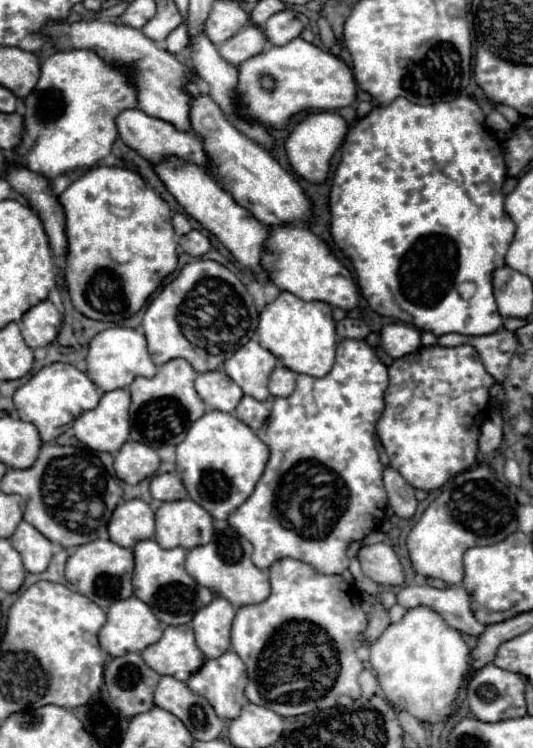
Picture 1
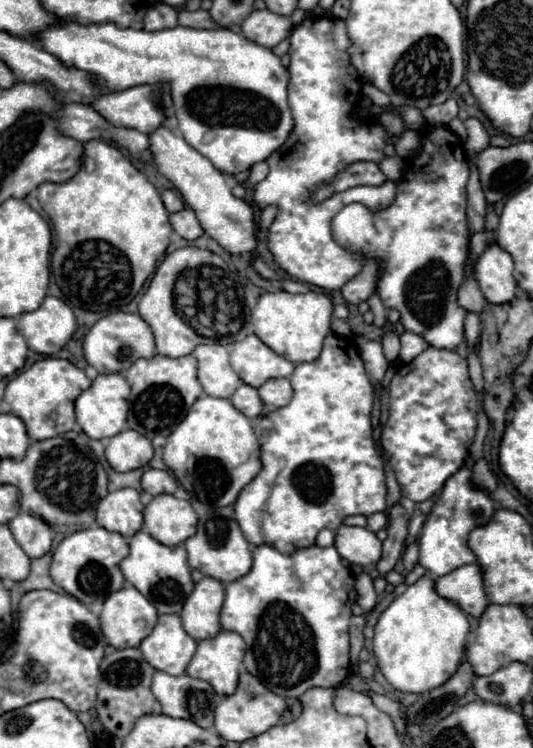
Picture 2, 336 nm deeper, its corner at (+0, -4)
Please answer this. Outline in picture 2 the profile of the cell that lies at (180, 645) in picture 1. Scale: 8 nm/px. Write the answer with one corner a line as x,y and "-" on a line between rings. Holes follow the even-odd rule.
161,614
153,632
139,644
143,658
157,670
167,674
183,674
197,642
183,630
181,618
175,614

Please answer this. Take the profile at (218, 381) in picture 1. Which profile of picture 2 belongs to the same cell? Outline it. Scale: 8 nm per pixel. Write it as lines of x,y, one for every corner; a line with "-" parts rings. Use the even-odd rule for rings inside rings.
201,344
193,356
199,362
199,382
205,394
215,398
229,398
243,380
229,364
229,352
223,344

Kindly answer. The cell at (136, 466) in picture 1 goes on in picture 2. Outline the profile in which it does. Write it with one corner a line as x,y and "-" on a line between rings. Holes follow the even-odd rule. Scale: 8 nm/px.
123,430
115,434
105,448
107,462
117,472
129,472
135,468
143,468
153,458
151,440
135,430

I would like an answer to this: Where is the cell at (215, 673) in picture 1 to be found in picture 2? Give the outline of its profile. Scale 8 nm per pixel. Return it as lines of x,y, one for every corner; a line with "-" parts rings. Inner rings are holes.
221,630
217,636
201,640
187,666
187,674
207,680
219,696
229,696
237,688
245,656
243,638
237,632

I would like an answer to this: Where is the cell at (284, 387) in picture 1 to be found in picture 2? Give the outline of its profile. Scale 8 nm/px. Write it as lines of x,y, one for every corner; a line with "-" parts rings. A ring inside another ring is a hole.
275,378
275,380
265,382
259,388
259,396
267,406
281,408
281,406
287,406
289,400
293,398
293,388
287,378

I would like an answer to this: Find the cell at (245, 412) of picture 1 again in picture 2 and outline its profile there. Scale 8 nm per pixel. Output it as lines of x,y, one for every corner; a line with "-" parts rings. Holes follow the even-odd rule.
241,384
235,394
231,396
231,402
237,410
241,410
245,416
249,418
255,418
261,414
263,410
263,402
259,400
259,394
255,388
251,388
249,384

